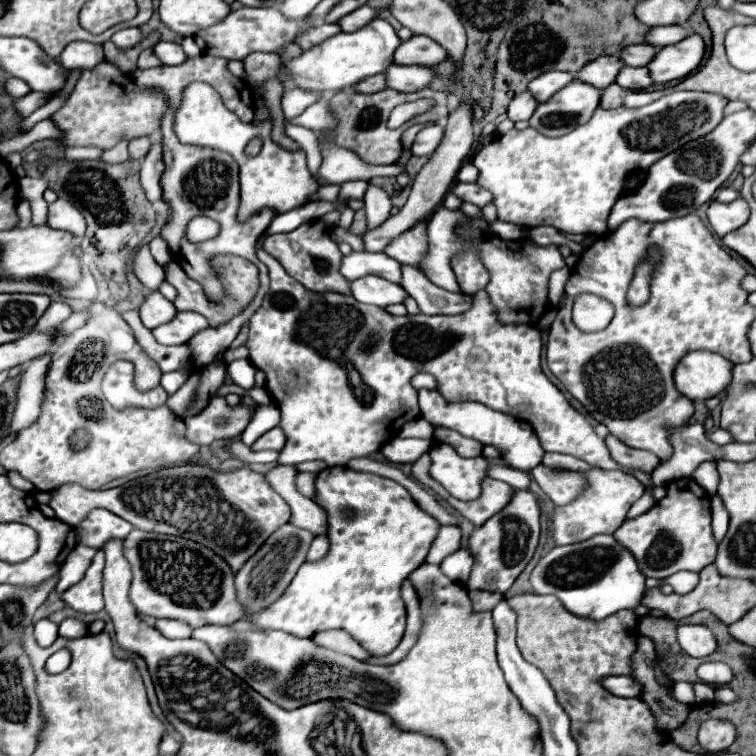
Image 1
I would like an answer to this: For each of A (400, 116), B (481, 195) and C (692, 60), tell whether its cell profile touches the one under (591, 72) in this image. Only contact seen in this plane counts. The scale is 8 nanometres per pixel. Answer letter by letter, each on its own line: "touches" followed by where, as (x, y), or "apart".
A: apart
B: apart
C: apart

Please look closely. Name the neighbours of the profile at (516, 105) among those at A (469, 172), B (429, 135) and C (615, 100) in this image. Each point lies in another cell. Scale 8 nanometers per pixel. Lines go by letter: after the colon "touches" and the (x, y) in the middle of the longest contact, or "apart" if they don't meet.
A: apart
B: apart
C: apart

